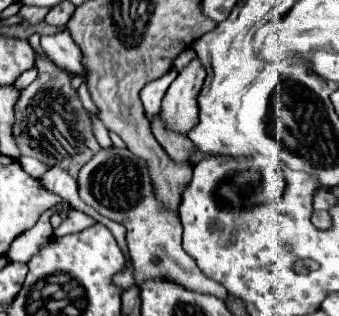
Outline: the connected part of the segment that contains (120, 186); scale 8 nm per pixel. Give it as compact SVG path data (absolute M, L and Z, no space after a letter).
M100 148L92 156L92 160L78 172L78 194L88 206L96 208L96 212L128 228L126 238L134 264L136 284L152 276L164 276L170 280L178 280L192 290L208 292L222 300L226 298L226 288L206 278L200 268L196 268L194 260L188 258L188 254L182 250L180 216L176 216L174 210L170 210L156 198L146 160L122 148Z

